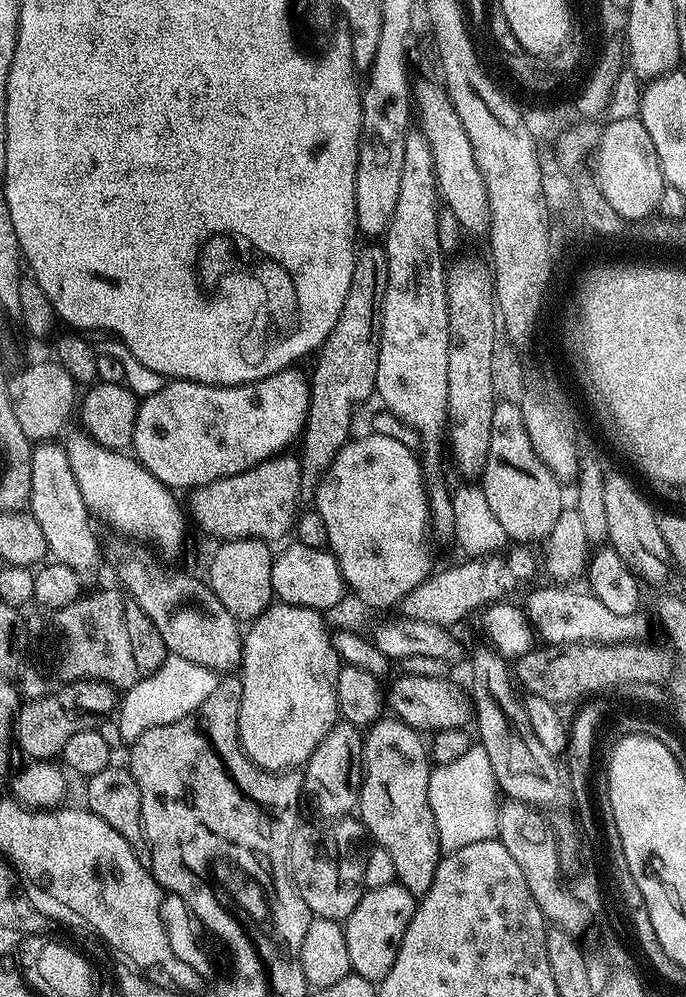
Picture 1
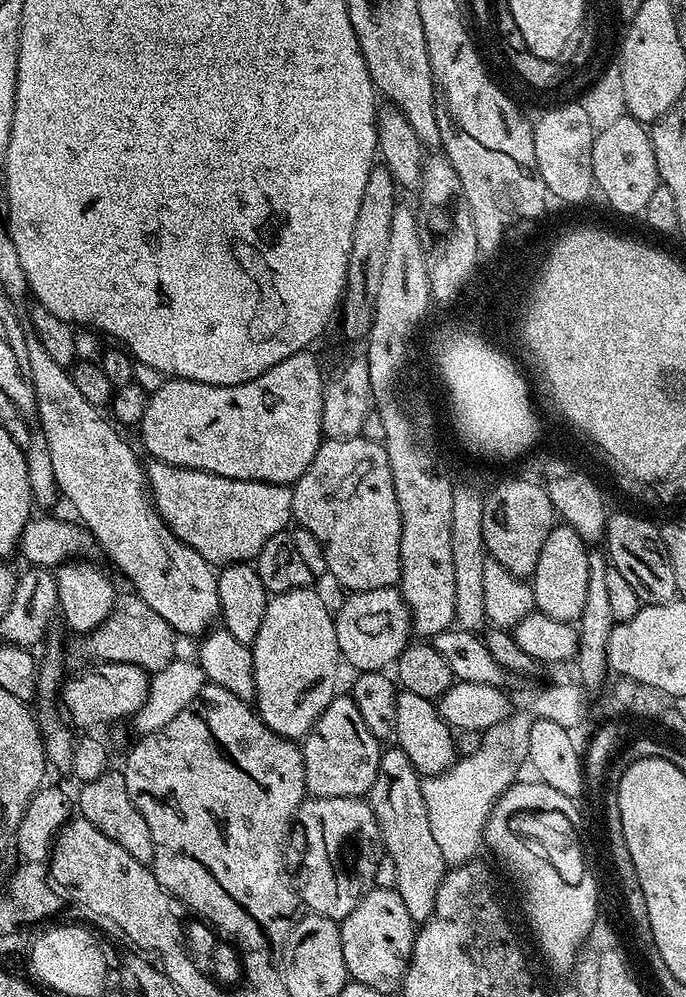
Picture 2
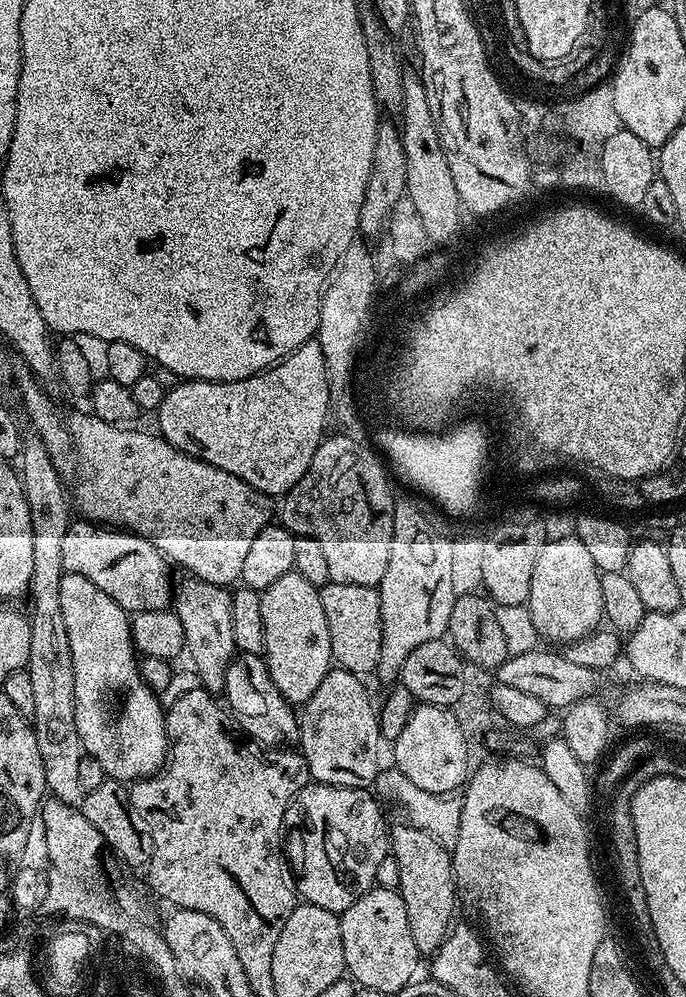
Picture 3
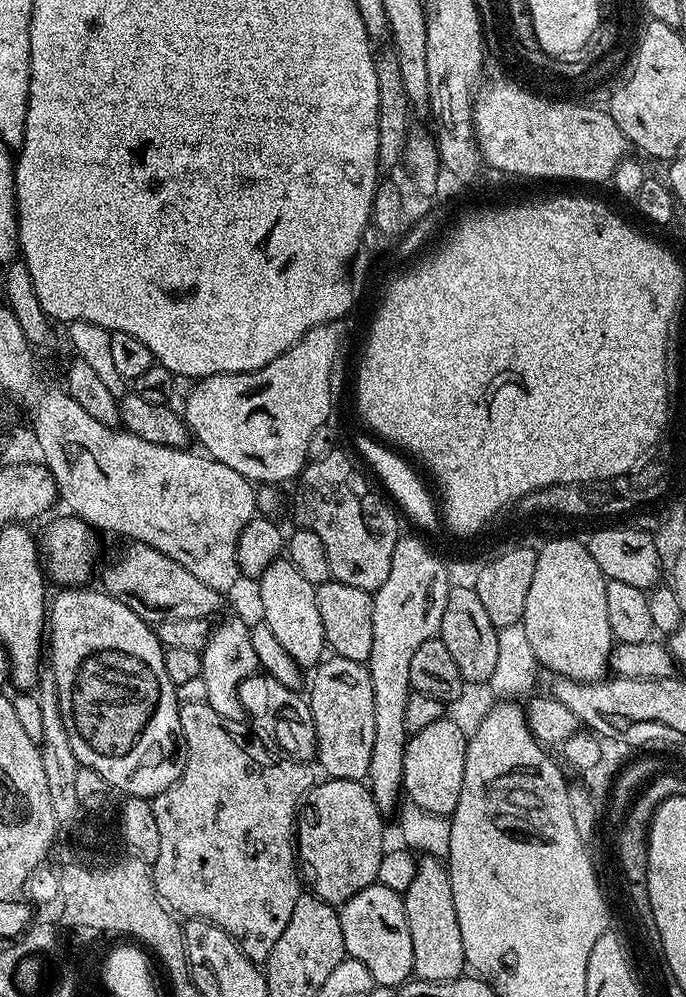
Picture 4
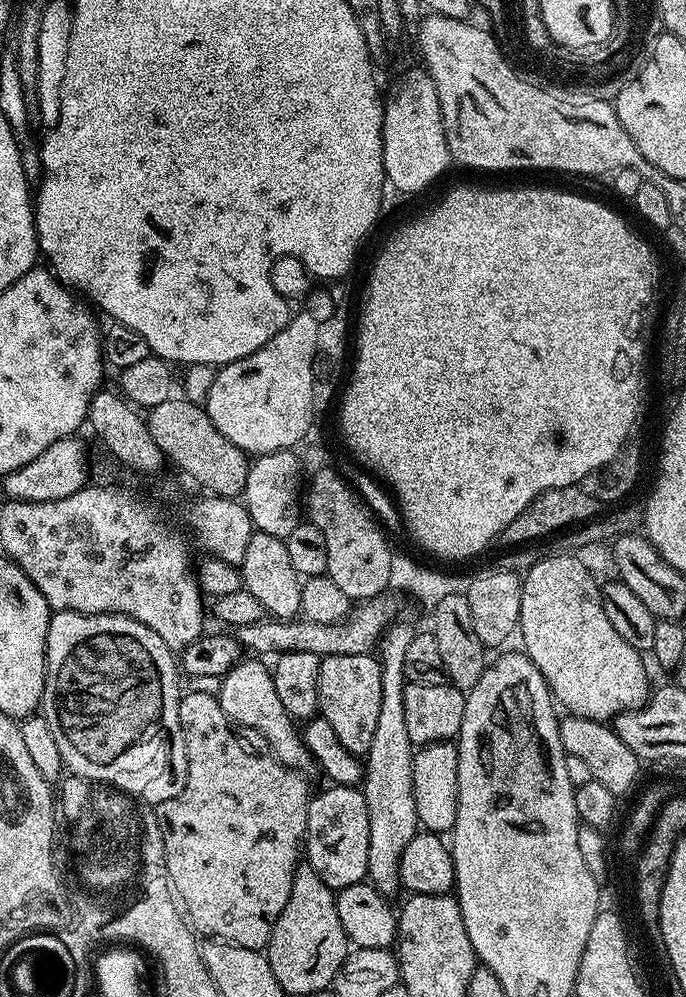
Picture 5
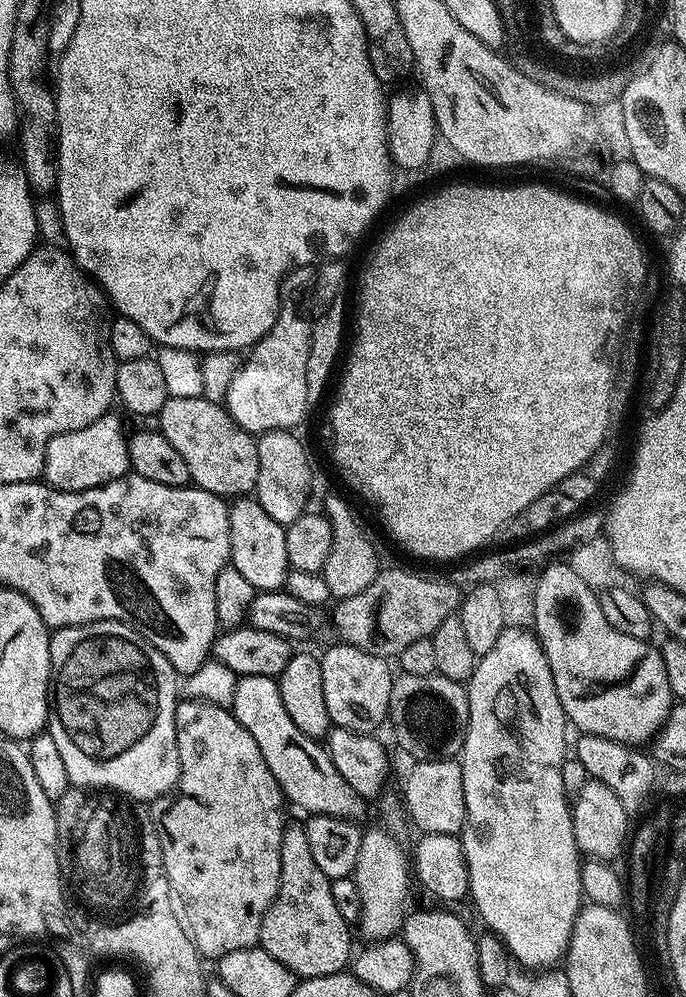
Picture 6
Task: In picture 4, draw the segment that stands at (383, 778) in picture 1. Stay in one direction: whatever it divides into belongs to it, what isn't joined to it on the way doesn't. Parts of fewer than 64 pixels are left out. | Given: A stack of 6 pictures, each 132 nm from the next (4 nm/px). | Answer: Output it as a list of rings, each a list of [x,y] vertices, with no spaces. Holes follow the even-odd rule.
[[[421,855],[416,862],[414,882],[402,893],[406,922],[410,922],[410,942],[414,942],[413,973],[421,980],[454,980],[465,971],[462,930],[458,930],[458,910],[454,910],[454,890],[450,890],[447,863],[438,856]]]

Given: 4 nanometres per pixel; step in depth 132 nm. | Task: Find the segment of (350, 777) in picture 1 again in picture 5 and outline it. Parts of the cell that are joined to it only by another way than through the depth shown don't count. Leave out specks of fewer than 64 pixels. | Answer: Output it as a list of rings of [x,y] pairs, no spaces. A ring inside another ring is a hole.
[[[338,654],[337,656],[325,656],[320,661],[320,673],[318,674],[318,694],[320,695],[319,715],[330,722],[334,734],[338,734],[338,742],[346,746],[354,755],[363,757],[370,746],[370,738],[374,738],[374,725],[378,723],[378,710],[382,706],[382,670],[379,659],[369,654]]]

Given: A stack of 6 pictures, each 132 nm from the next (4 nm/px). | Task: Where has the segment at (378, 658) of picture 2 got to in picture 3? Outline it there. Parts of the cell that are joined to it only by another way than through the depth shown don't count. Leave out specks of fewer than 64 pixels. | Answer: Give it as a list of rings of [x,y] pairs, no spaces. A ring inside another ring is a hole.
[[[333,584],[320,589],[322,610],[326,610],[326,626],[330,630],[332,659],[350,674],[368,678],[378,666],[378,654],[382,654],[382,606],[379,587]]]

